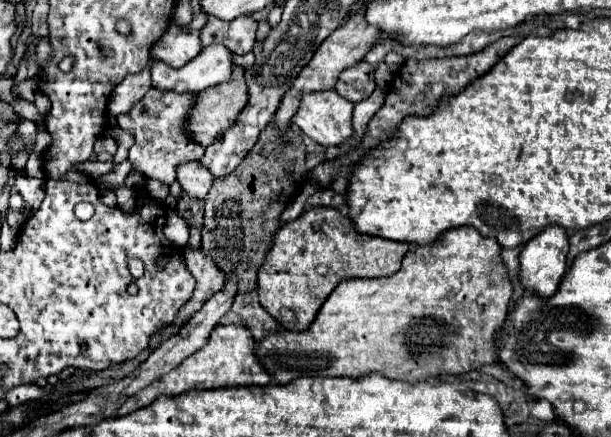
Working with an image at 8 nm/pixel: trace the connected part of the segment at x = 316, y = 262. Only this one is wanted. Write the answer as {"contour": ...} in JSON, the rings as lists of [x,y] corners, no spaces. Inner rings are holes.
{"contour":[[[318,206],[276,232],[266,264],[258,272],[258,300],[282,328],[302,332],[310,328],[320,306],[342,280],[390,276],[400,270],[406,252],[406,242],[362,236],[338,210]],[[318,270],[326,270],[326,274]]]}

